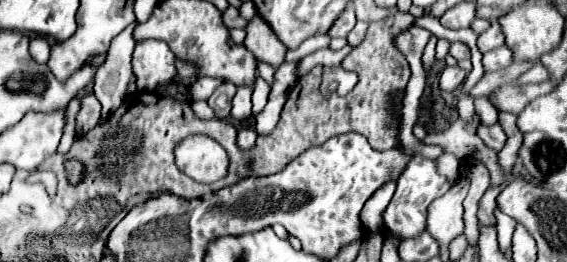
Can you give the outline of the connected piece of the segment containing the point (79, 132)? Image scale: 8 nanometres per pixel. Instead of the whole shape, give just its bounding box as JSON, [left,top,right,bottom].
[75,94,101,138]

